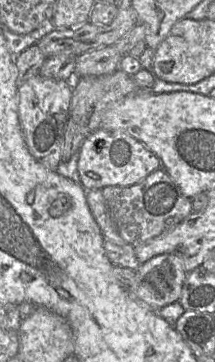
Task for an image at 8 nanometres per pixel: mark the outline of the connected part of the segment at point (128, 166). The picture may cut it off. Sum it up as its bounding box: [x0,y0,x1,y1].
[76,128,162,190]

